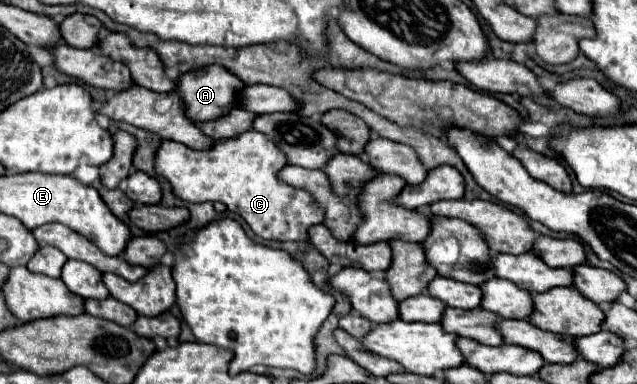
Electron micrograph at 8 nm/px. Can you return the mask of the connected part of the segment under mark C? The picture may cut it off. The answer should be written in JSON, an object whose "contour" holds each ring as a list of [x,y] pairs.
{"contour":[[[247,130],[235,138],[215,140],[215,144],[209,150],[191,150],[183,144],[161,140],[159,148],[155,150],[155,172],[163,176],[177,198],[185,202],[223,202],[227,204],[227,210],[239,214],[249,228],[265,238],[265,240],[307,240],[307,228],[313,224],[323,222],[323,210],[313,204],[311,196],[305,190],[297,190],[289,184],[283,184],[277,180],[277,172],[287,166],[285,154],[275,146],[273,140],[269,140],[265,134]]]}

